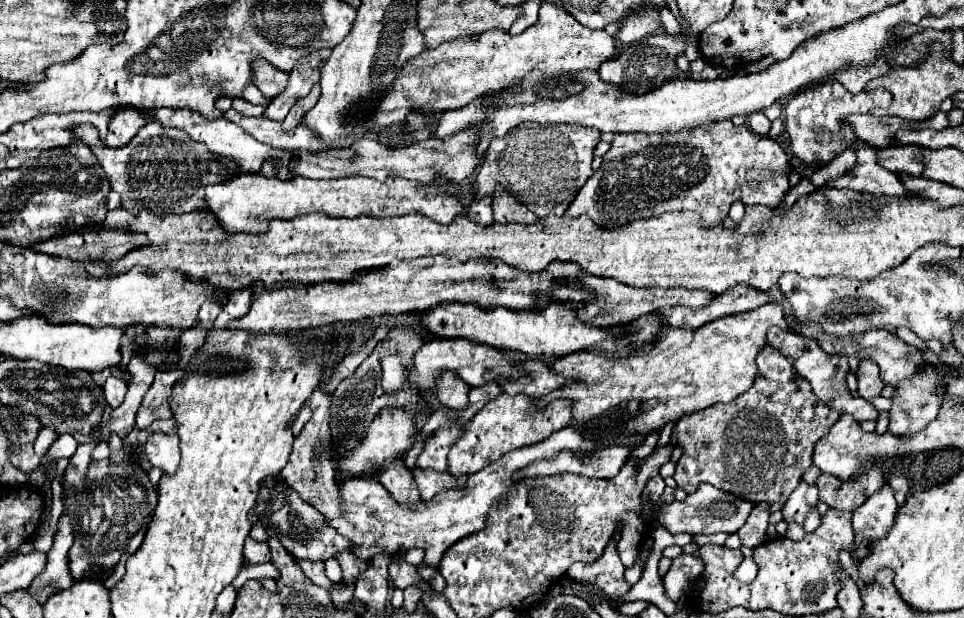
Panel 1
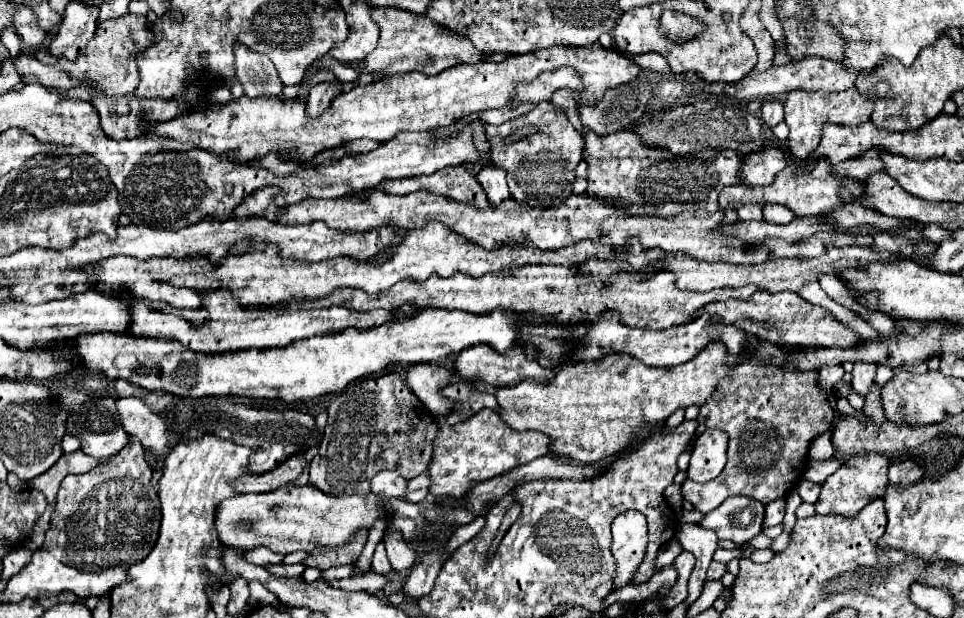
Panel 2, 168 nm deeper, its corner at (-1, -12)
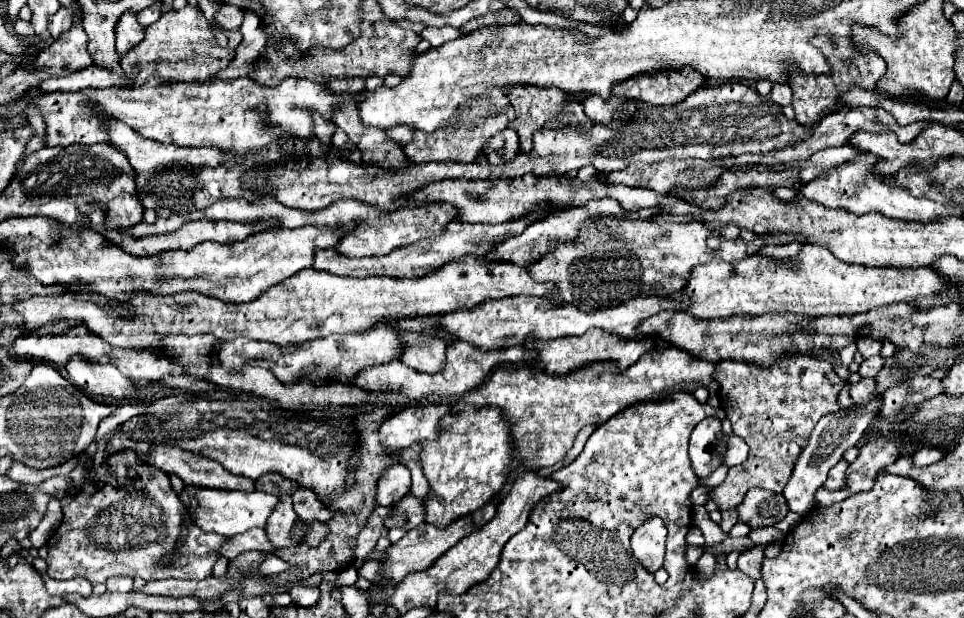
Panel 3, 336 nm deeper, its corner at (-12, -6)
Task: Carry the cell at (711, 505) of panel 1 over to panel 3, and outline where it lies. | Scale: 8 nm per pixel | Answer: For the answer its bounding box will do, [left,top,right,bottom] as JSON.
[738,489,788,529]

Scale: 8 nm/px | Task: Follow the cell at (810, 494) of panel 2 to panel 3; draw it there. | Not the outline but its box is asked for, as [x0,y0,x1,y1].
[824,459,848,489]

